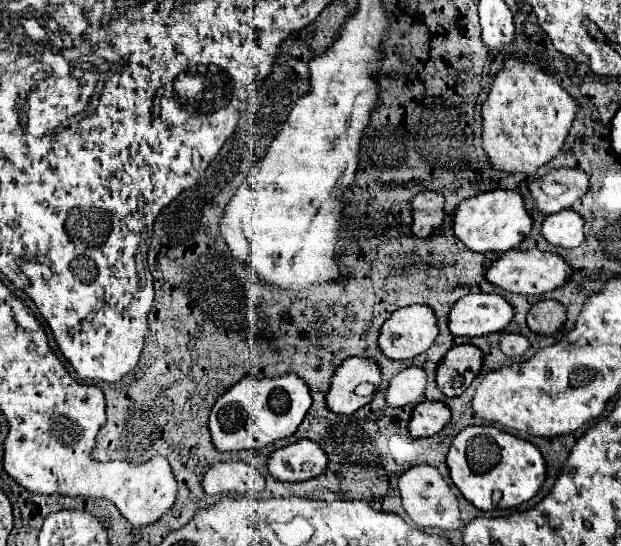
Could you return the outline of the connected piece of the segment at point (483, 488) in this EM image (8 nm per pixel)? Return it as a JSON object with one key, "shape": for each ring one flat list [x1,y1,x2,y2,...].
{"shape":[[489,425,465,427,453,439,447,455,447,467,453,483,463,493,463,497,481,511,493,509,493,491,501,491,505,495,505,509,511,509,537,495,545,481,545,459,537,451,537,447,533,447,525,439]]}

